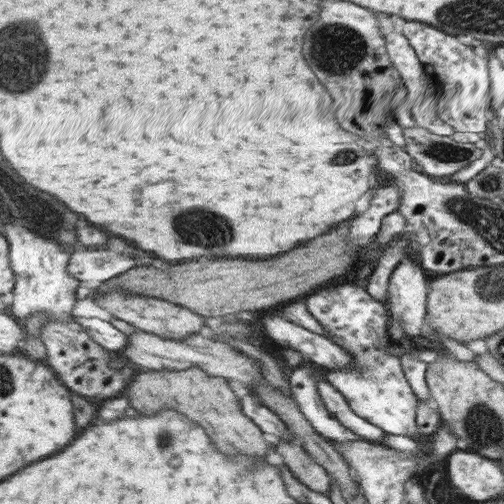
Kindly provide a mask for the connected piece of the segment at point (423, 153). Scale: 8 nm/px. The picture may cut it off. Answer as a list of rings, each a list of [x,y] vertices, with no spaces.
[[[417,126],[403,130],[403,150],[434,180],[447,178],[481,157],[478,144],[455,142]]]

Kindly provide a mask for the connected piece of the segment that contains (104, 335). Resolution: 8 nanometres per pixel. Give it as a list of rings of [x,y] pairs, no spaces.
[[[73,316],[72,320],[81,323],[88,330],[90,336],[106,349],[117,351],[120,354],[129,344],[129,336],[123,334],[121,330],[117,330],[111,322],[106,322],[96,317],[84,318]]]

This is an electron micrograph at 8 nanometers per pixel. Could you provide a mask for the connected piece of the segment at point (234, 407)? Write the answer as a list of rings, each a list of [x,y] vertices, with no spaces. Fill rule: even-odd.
[[[189,368],[187,370],[148,370],[143,373],[132,373],[125,391],[132,406],[145,416],[153,416],[165,408],[177,410],[203,426],[211,440],[217,444],[221,452],[227,456],[267,456],[274,440],[269,438],[261,427],[243,412],[241,400],[231,390],[229,380],[223,376],[209,376],[201,368]],[[173,404],[173,406],[167,406]]]

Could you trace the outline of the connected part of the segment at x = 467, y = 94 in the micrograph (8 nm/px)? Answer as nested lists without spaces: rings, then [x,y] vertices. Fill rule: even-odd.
[[[405,20],[401,34],[413,48],[415,57],[424,70],[428,79],[435,77],[438,98],[436,99],[436,113],[454,132],[482,133],[485,131],[489,113],[489,80],[487,73],[487,58],[477,56],[472,47],[459,44],[455,35],[445,34],[429,24],[409,22]]]

